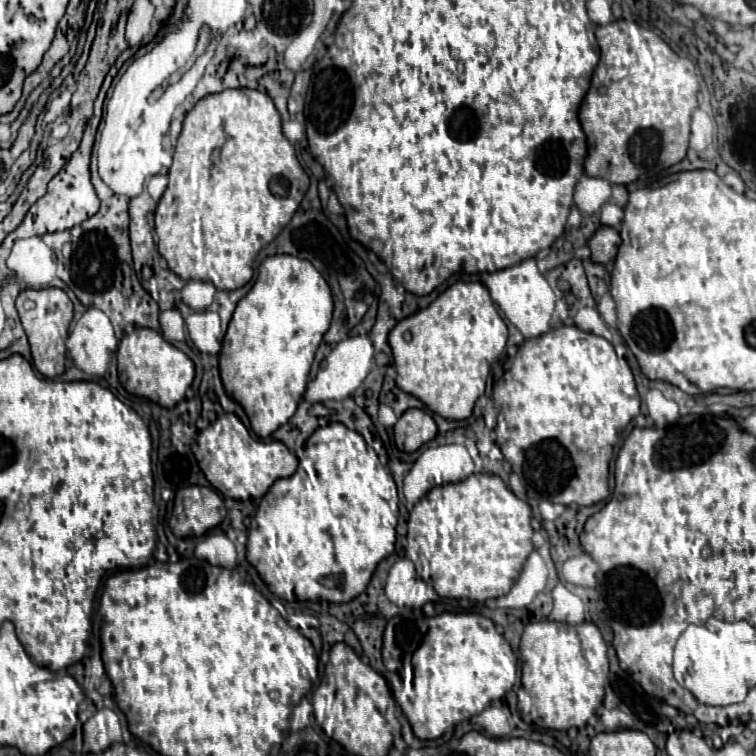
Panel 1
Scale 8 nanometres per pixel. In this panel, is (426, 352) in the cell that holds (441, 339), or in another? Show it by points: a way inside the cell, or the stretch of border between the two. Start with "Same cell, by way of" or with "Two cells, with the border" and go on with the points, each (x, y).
Same cell, by way of (433, 346)

